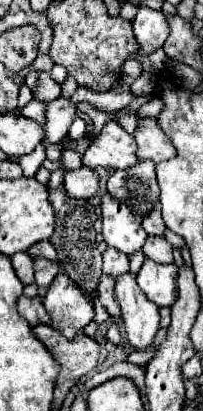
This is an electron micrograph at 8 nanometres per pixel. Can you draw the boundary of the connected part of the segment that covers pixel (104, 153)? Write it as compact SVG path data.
M108 121L86 149L82 163L102 169L128 169L138 161L136 141L116 121Z

